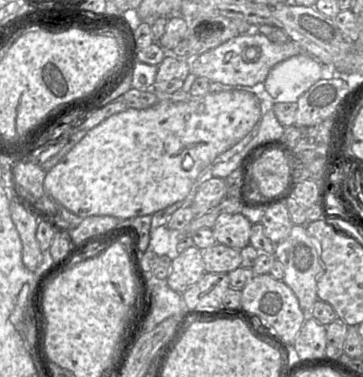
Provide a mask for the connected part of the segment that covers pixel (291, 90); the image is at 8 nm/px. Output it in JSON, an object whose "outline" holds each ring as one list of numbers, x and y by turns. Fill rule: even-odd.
{"outline":[[300,53,276,64,268,73,264,87,275,103,297,102,323,78,327,69,307,53]]}

